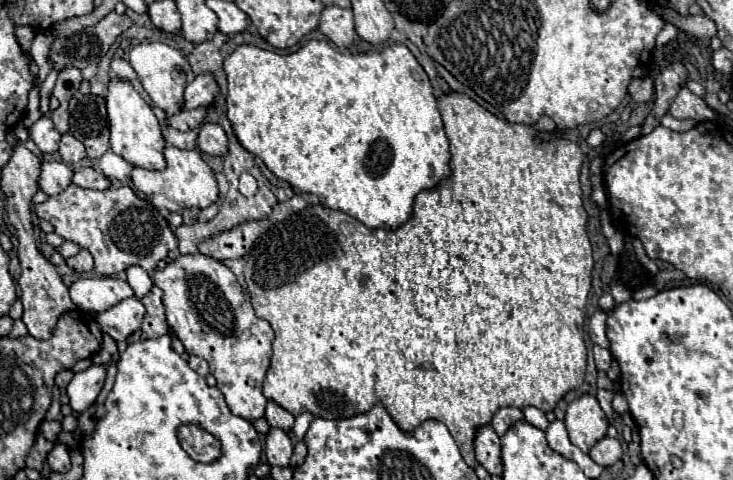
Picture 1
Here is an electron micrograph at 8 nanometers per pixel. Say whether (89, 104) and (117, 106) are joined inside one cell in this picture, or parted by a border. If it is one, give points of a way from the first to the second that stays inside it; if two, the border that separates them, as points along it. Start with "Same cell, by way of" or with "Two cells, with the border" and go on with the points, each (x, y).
Two cells, with the border (105, 97), (107, 116), (109, 119), (109, 140), (111, 150)

